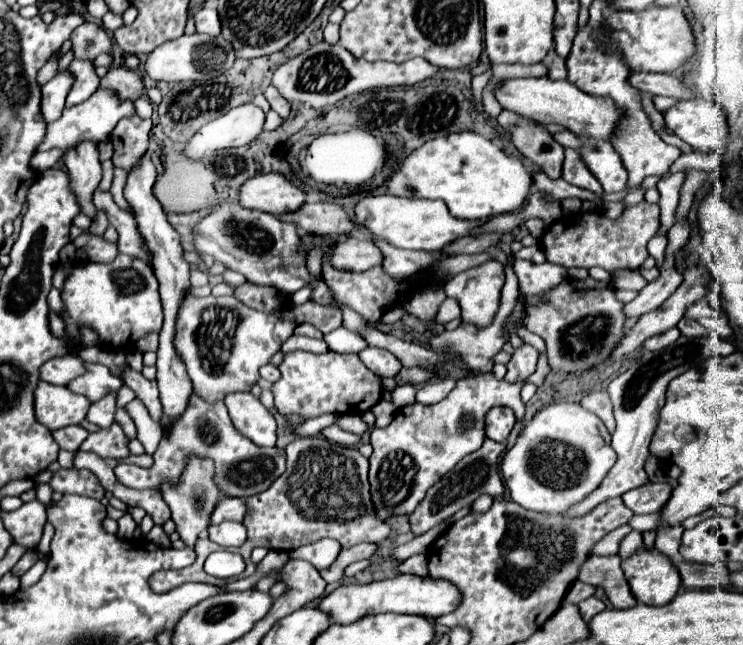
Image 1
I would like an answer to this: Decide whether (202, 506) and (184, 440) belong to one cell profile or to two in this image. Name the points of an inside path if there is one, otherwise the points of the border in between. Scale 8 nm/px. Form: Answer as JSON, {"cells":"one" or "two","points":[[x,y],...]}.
{"cells":"two","points":[[168,483],[179,482],[189,459],[193,457],[197,459],[212,459],[215,468],[213,479],[218,488],[223,491],[224,497]]}

